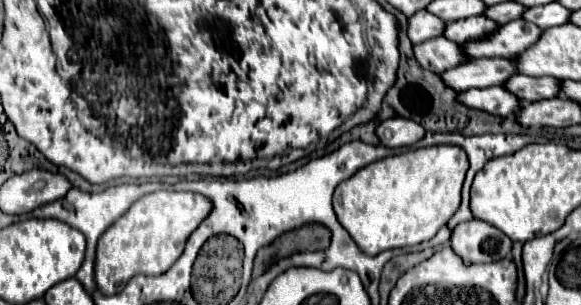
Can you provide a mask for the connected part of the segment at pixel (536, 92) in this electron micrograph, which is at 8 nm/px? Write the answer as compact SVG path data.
M515 74L509 78L505 88L513 92L521 102L539 102L561 96L561 82L557 82L557 78L529 78Z

